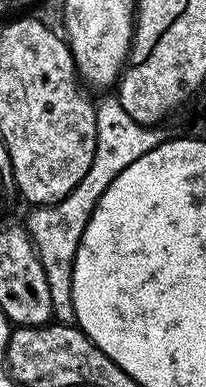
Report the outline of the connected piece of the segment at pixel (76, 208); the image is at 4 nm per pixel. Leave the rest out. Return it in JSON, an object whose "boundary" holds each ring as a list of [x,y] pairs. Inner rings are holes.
{"boundary":[[[104,94],[96,104],[96,145],[94,158],[90,162],[90,170],[82,174],[82,182],[66,194],[57,204],[41,204],[29,207],[26,227],[32,245],[36,248],[38,258],[42,262],[42,270],[46,270],[46,283],[50,285],[50,306],[52,315],[59,323],[76,324],[74,310],[74,262],[78,254],[78,246],[82,242],[82,234],[90,222],[90,214],[94,214],[94,206],[106,194],[110,182],[130,166],[130,162],[138,162],[142,154],[154,150],[162,142],[160,128],[145,126],[134,122],[126,110],[122,110],[119,99],[115,95]]]}

